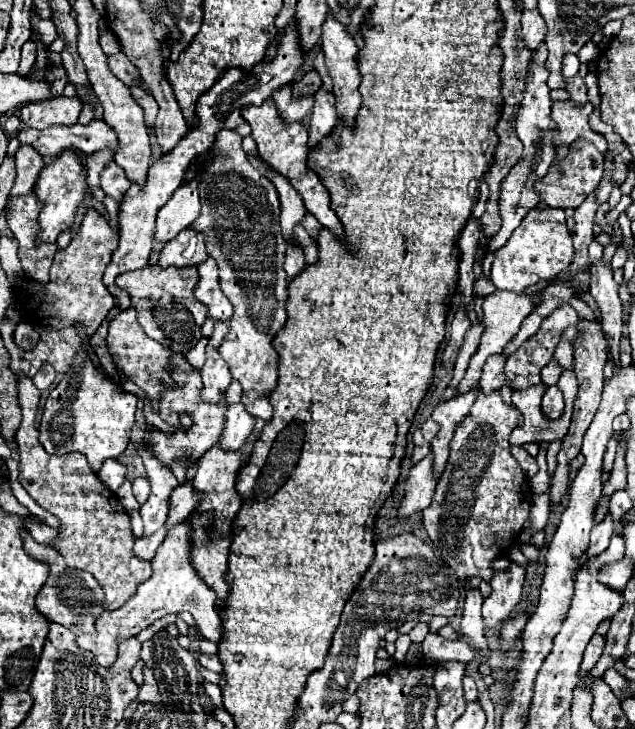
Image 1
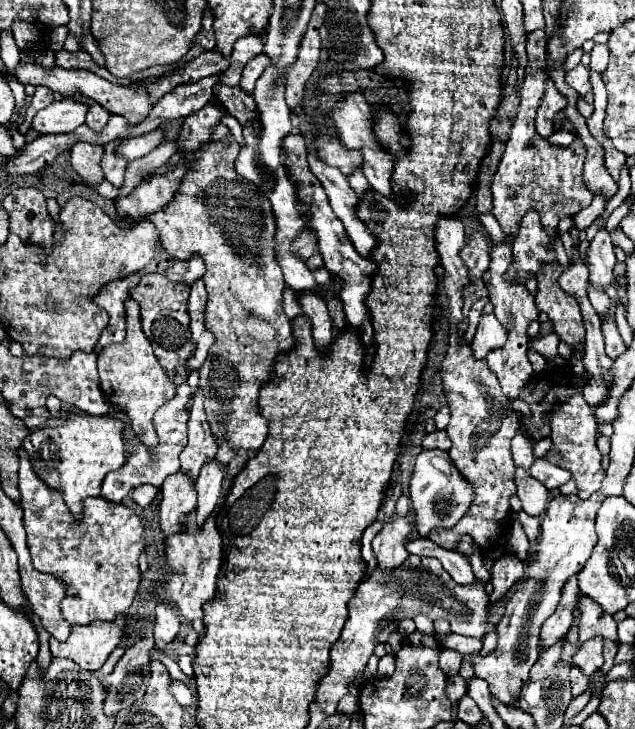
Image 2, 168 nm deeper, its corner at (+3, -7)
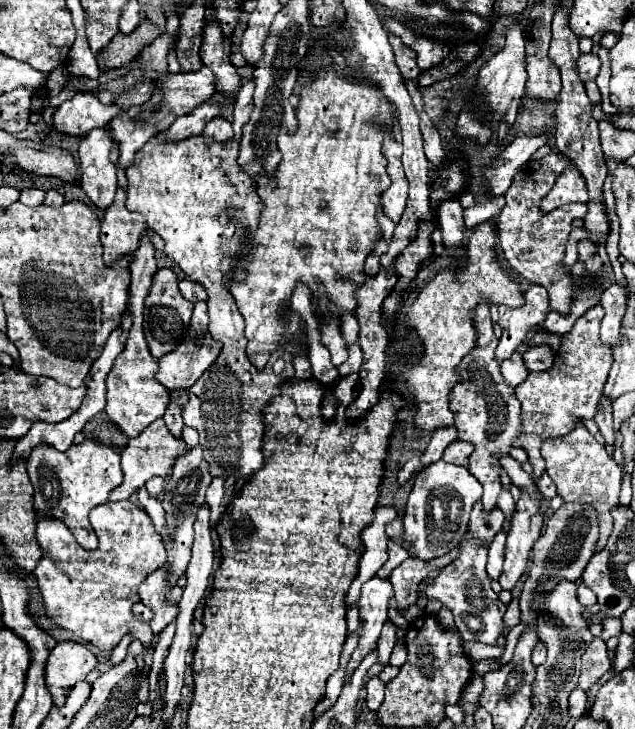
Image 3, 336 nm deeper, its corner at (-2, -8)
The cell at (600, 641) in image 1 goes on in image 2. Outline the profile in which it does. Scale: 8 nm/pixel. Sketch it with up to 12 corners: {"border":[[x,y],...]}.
{"border":[[576,666],[570,672],[572,696],[588,690],[588,676]]}

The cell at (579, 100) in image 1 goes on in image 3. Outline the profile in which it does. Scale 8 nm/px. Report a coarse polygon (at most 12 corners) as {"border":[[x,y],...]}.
{"border":[[593,53],[577,59],[577,73],[583,83],[593,81],[601,67]]}

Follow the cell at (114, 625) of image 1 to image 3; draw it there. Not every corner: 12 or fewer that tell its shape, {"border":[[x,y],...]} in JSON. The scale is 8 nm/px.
{"border":[[59,641],[45,667],[55,705],[97,667],[77,641]]}

